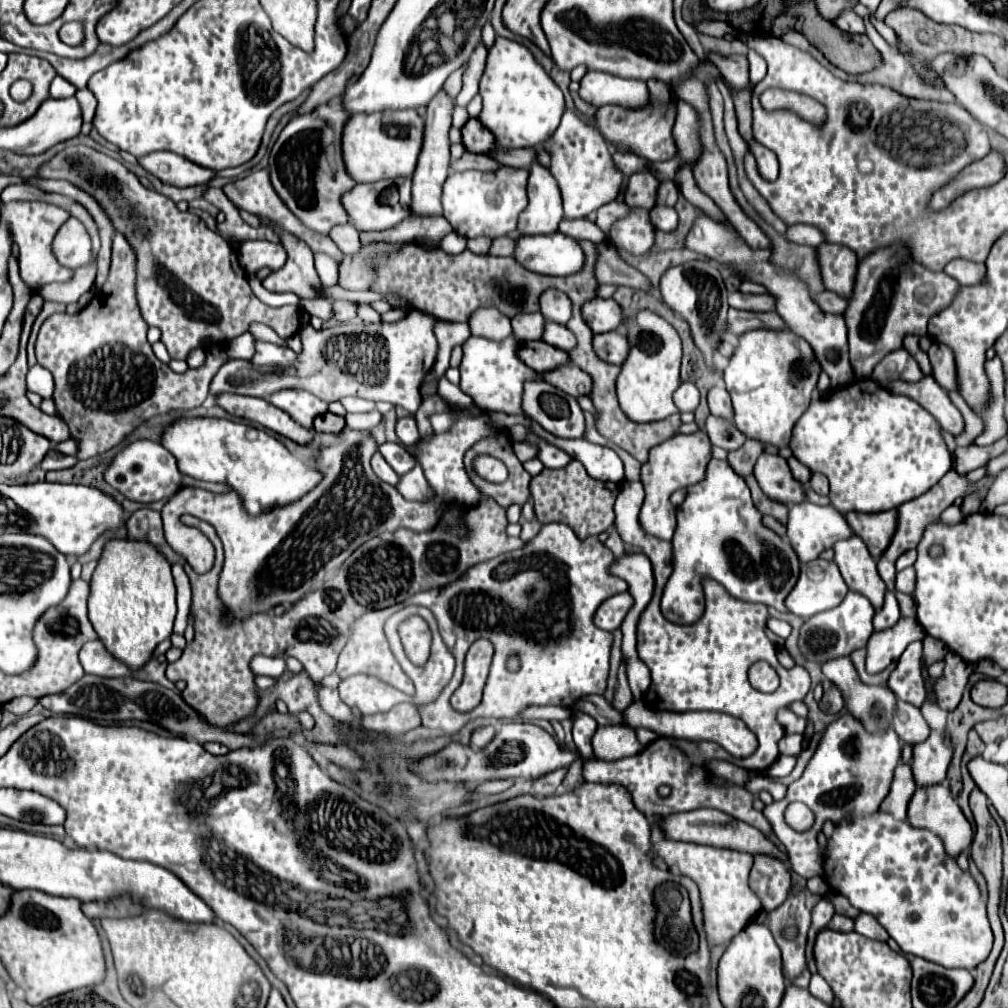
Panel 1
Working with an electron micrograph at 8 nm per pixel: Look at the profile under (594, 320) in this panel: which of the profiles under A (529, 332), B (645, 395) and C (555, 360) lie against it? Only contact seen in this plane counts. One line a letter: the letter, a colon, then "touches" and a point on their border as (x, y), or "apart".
A: apart
B: touches (623, 323)
C: apart

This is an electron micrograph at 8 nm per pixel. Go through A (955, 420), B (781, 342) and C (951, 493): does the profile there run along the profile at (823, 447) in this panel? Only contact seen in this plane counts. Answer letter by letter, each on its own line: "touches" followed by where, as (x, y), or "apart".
A: touches (918, 404)
B: touches (800, 417)
C: touches (923, 492)

